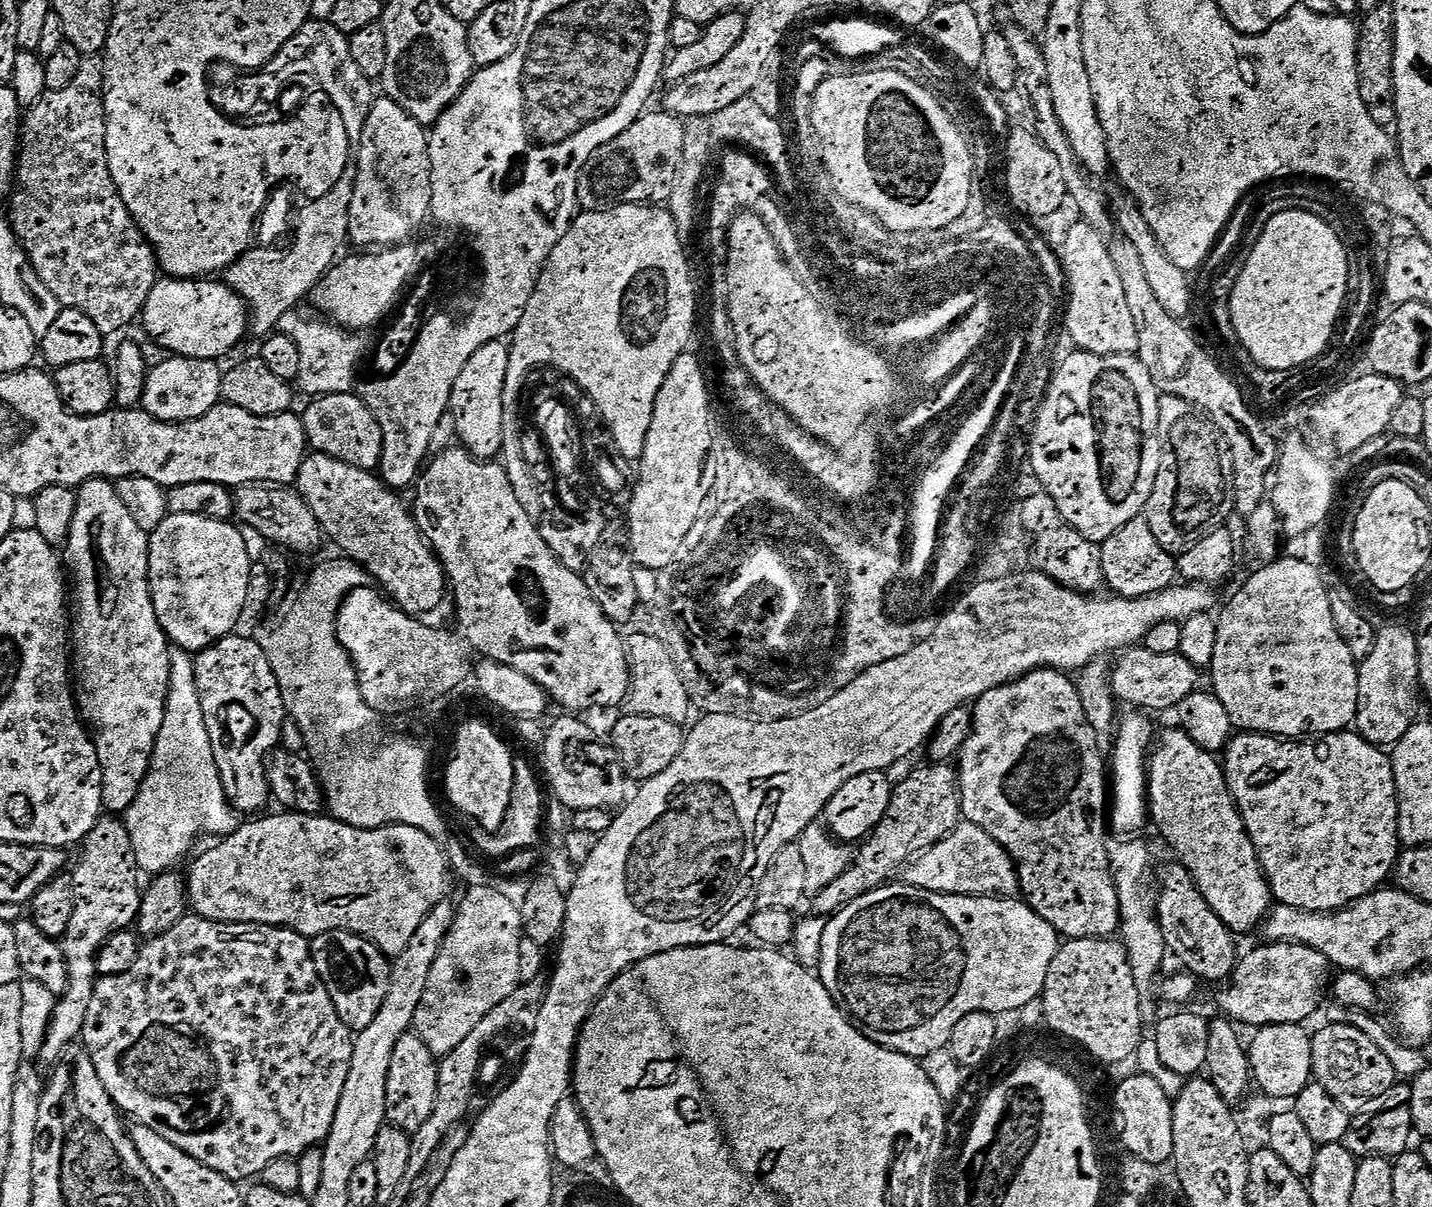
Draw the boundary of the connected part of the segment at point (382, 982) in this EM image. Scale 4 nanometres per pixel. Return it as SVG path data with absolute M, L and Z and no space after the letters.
M332 928L311 937L310 947L318 978L322 978L334 1002L334 1010L338 1010L338 1018L342 1018L349 1032L367 1033L370 1022L374 1022L374 1018L382 1010L394 979L394 968L389 957L374 942L347 932L345 928Z

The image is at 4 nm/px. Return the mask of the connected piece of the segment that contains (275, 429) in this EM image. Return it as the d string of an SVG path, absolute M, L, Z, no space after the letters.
M219 403L202 418L185 424L165 424L151 416L144 420L144 475L167 490L186 482L214 482L225 486L242 484L271 484L288 486L297 479L299 466L306 457L304 422L295 411L280 412L277 416L251 416L233 404Z

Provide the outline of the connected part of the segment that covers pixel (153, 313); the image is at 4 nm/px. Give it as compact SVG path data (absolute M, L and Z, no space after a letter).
M160 278L151 288L147 289L146 299L142 304L142 312L144 308L144 328L165 348L165 353L175 354L178 356L189 356L191 360L215 360L219 361L220 356L224 356L240 339L244 336L244 331L248 328L248 308L244 305L244 300L232 288L227 288L224 284L219 284L216 278Z

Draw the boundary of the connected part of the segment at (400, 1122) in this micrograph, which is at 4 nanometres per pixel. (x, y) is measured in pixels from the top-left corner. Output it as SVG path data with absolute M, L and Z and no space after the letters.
M401 1034L396 1038L396 1044L390 1054L390 1068L386 1078L386 1102L388 1103L387 1119L405 1134L415 1134L426 1122L432 1103L436 1097L437 1057L433 1056L426 1042L422 1042L415 1034Z

